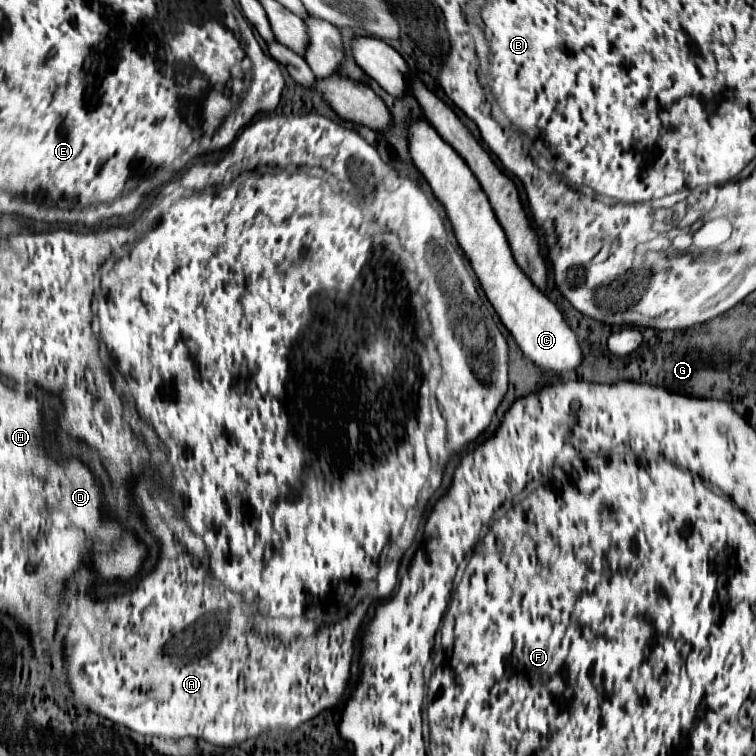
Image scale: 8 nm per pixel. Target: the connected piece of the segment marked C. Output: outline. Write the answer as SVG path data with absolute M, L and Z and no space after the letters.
M413 121L409 127L409 147L417 169L431 185L435 197L443 203L455 237L467 255L489 303L495 307L503 325L515 337L523 353L537 365L549 371L569 371L581 363L581 347L575 333L565 323L561 311L517 269L507 237L487 201L479 181L461 159L461 155L441 139L441 135L423 121Z

